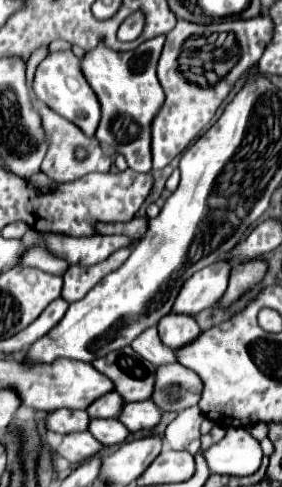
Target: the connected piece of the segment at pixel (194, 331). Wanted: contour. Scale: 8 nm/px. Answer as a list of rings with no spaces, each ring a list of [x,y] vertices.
[[[165,315],[161,321],[159,321],[159,337],[161,341],[177,351],[189,343],[193,343],[199,335],[201,335],[201,329],[197,325],[197,321],[189,315]]]

